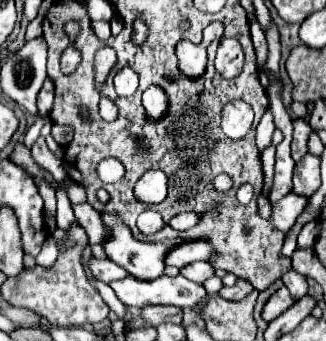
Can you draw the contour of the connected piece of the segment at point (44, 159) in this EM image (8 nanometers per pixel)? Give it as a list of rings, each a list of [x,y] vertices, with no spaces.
[[[43,136],[33,144],[31,156],[33,156],[33,160],[35,160],[41,168],[47,168],[47,170],[53,174],[53,180],[55,180],[55,182],[61,182],[61,180],[67,178],[67,174],[65,174],[65,170],[63,170],[63,162],[49,150],[49,146],[45,144],[45,138],[43,138]]]

